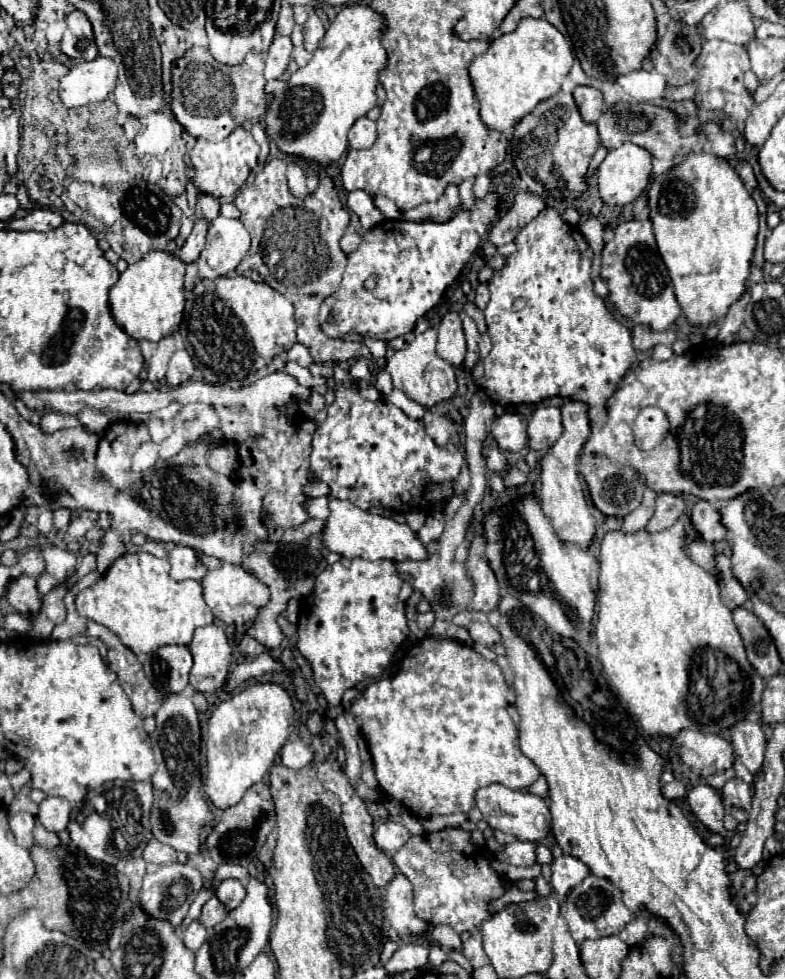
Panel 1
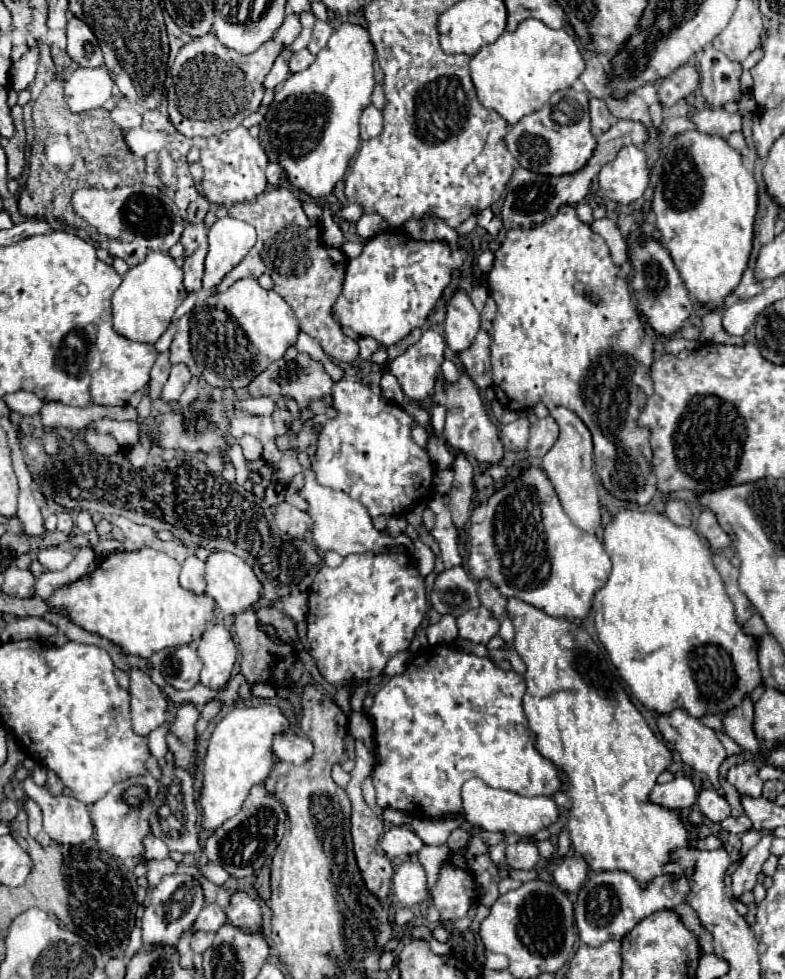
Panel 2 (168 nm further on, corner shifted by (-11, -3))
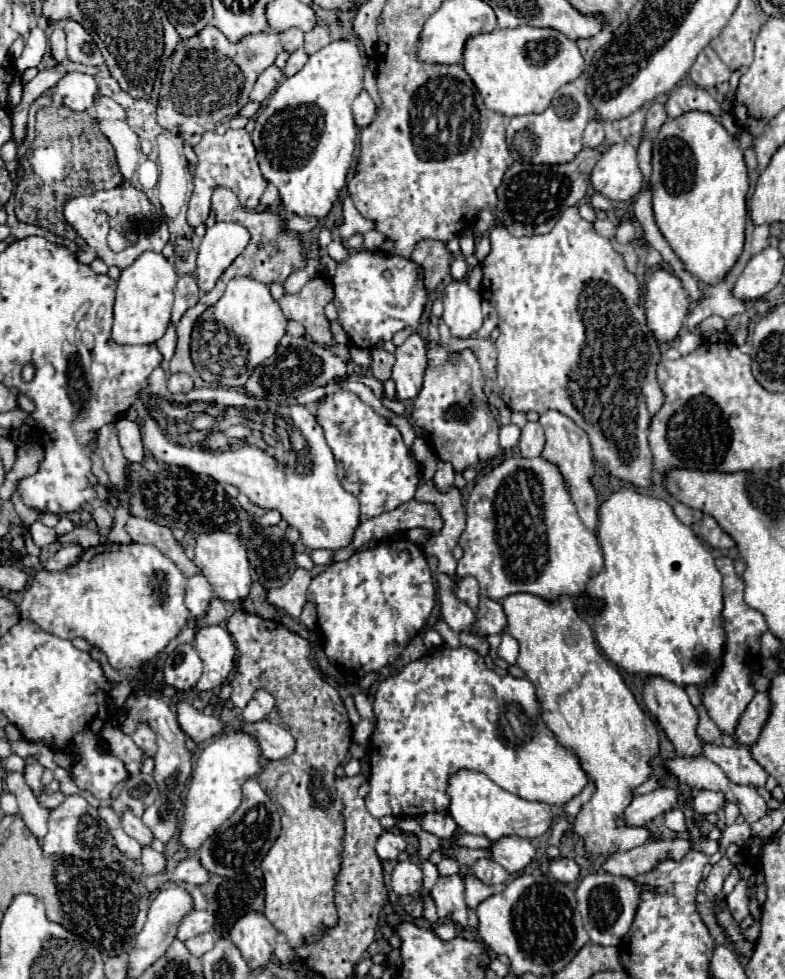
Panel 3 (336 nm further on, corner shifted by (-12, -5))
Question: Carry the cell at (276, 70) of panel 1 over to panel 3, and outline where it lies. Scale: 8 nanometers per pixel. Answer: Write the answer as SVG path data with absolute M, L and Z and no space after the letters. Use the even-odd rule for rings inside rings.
M271 65L269 69L265 69L259 75L259 79L257 79L257 83L255 83L253 91L251 91L251 101L263 103L273 93L273 89L279 85L281 79L283 79L283 71L277 65Z

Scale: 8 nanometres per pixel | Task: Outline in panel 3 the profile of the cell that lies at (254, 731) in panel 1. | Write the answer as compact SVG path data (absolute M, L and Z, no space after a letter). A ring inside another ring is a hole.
M233 731L215 737L199 755L191 785L185 799L185 821L179 833L181 843L187 849L199 849L239 807L241 787L247 779L257 777L263 771L263 757L259 741L243 731Z

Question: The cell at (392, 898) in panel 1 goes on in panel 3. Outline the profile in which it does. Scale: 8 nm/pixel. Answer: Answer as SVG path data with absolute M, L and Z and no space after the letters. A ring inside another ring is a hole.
M399 861L393 869L391 889L397 895L415 895L423 885L423 871L413 861Z

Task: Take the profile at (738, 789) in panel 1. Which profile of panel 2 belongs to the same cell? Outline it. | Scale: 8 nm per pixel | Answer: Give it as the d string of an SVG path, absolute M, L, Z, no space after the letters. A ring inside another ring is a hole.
M744 761L740 765L732 765L728 769L726 779L738 789L740 795L760 797L762 795L762 779L758 777L758 767L754 761Z

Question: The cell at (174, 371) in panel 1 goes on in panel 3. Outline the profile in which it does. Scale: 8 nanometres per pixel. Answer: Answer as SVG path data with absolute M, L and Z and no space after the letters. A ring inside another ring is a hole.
M187 373L169 375L169 391L171 393L189 393L193 389L193 379Z

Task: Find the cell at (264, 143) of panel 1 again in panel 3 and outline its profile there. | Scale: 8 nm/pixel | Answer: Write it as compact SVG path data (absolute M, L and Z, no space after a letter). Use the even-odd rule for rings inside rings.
M271 183L267 185L267 189L265 189L263 197L261 197L261 203L267 205L267 207L273 207L273 205L279 203L279 191L277 191L275 185L271 185Z

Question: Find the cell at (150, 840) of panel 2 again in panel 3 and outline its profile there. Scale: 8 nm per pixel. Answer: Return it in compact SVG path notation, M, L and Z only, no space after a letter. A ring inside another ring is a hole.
M129 811L123 815L123 831L125 831L127 835L131 835L133 839L137 839L141 847L149 847L151 841L153 841L151 831L143 825L143 821L141 821L139 817L135 817L135 815L129 813Z

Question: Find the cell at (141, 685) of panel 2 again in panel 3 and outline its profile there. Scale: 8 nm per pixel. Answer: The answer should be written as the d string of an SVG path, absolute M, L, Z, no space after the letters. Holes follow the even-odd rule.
M147 723L137 725L135 733L131 735L131 739L137 743L137 747L141 747L145 751L147 757L153 757L157 751L157 743L155 743L155 733Z

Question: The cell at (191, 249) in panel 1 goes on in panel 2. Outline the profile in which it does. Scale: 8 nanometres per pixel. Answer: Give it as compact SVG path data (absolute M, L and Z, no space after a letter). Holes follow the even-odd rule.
M206 247L198 249L188 259L184 259L182 271L184 271L184 287L186 287L186 293L194 293L194 291L200 291L202 289L204 257L206 257Z

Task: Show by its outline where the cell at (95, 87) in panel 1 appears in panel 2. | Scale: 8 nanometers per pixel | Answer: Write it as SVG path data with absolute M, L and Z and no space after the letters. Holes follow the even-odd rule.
M78 67L66 77L64 83L64 97L72 113L90 111L102 107L108 99L112 99L114 81L106 67L98 69L84 69Z

